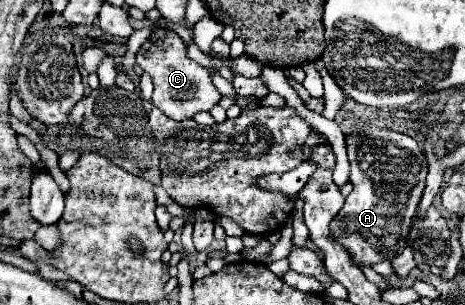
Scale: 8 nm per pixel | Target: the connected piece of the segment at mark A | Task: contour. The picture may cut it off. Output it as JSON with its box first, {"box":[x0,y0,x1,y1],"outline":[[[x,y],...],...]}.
{"box":[330,124,428,264],"outline":[[[354,124],[350,132],[346,132],[346,148],[350,160],[350,184],[354,190],[348,194],[342,212],[332,220],[330,230],[332,236],[352,252],[354,264],[374,264],[378,260],[392,260],[406,248],[406,236],[410,232],[410,224],[418,210],[422,190],[426,186],[428,164],[424,152],[418,148],[418,142],[410,136],[404,136],[396,130],[378,128],[378,126],[364,126]]]}

